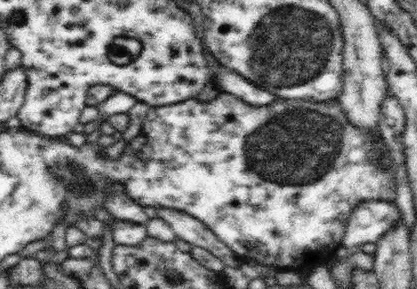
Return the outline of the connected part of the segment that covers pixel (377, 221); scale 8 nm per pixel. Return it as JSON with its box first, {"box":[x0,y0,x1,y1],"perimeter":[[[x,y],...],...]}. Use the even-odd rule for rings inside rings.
{"box":[341,201,400,251],"perimeter":[[[394,201],[360,202],[351,213],[341,244],[349,251],[355,251],[367,242],[376,243],[399,219],[400,210]]]}

